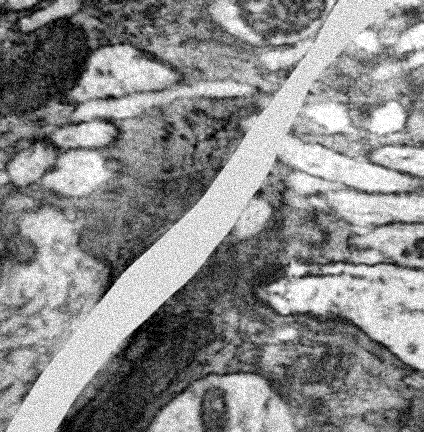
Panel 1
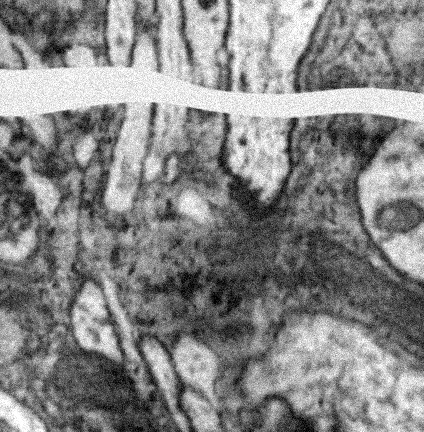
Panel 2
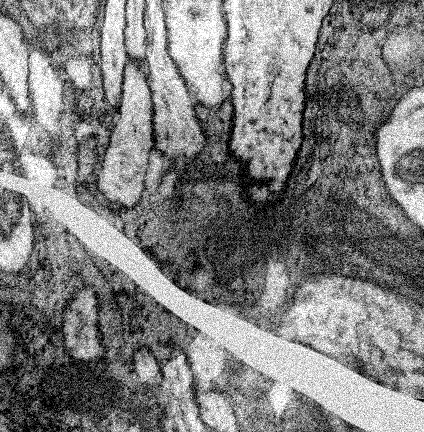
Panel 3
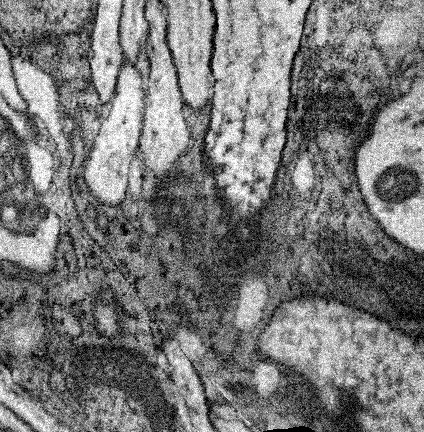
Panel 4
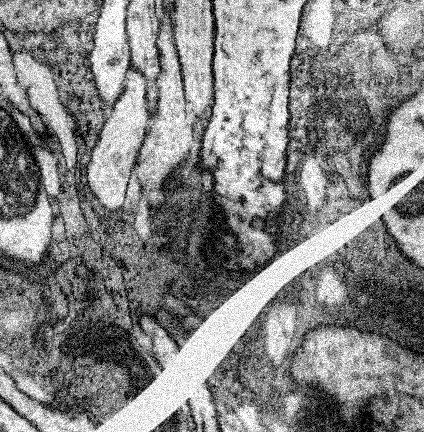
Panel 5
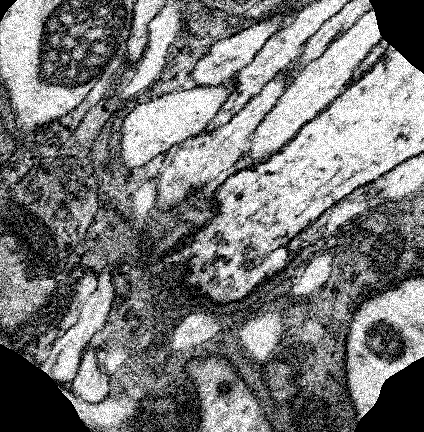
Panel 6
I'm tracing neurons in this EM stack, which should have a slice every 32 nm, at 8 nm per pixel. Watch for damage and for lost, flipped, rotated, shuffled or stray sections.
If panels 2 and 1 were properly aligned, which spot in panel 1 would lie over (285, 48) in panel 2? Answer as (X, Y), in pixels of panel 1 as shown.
(372, 318)

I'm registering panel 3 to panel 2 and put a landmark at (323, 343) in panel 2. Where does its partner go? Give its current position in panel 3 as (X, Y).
(338, 297)

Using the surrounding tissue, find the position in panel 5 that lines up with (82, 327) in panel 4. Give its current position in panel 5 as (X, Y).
(70, 308)

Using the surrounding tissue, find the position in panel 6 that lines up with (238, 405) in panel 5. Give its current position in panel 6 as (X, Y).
(114, 345)

